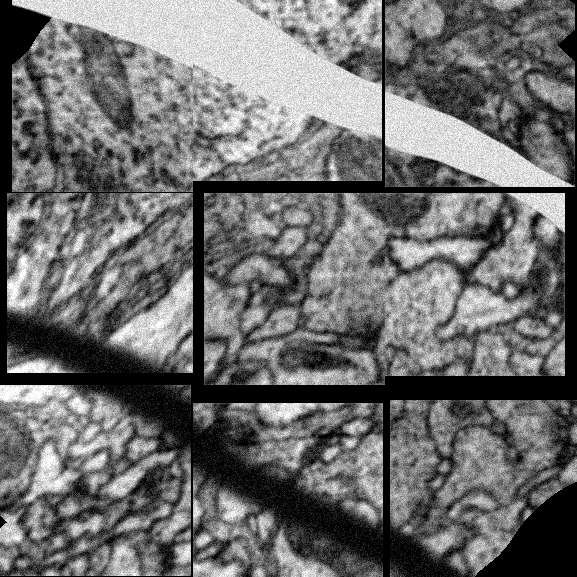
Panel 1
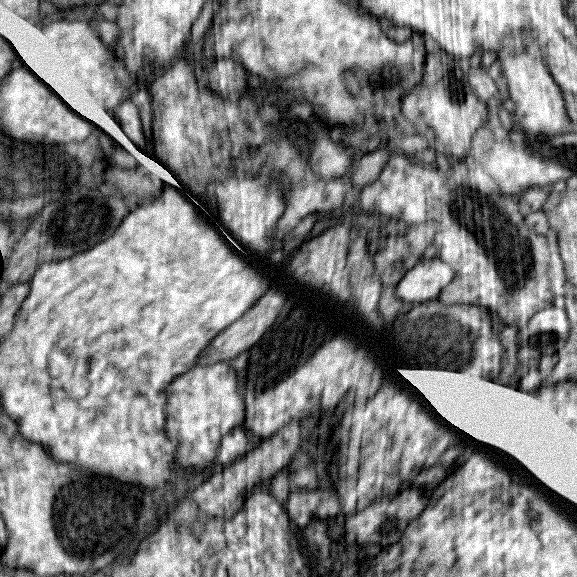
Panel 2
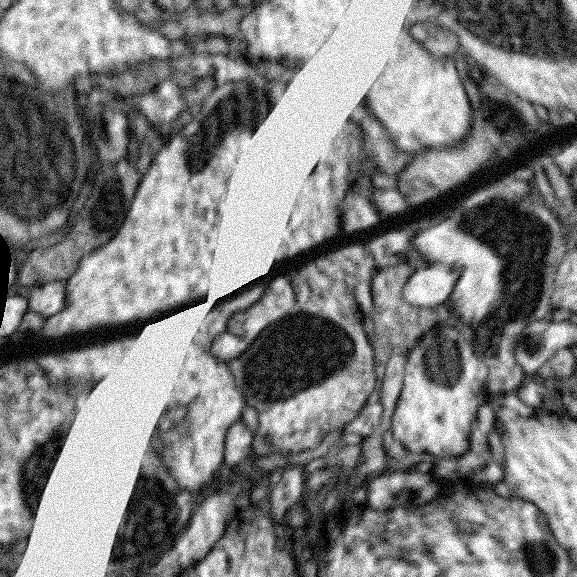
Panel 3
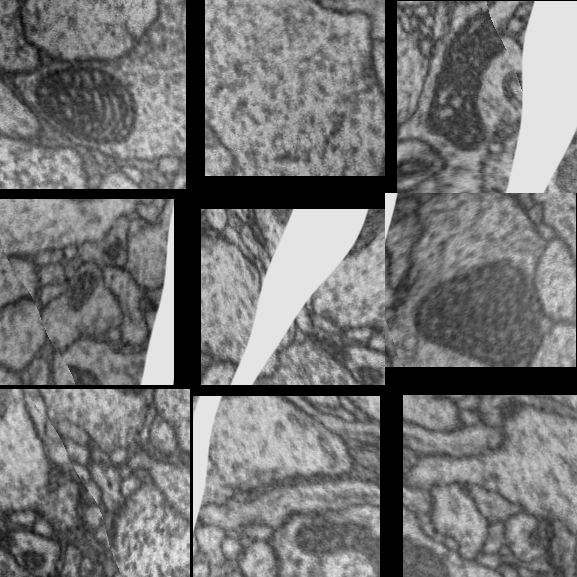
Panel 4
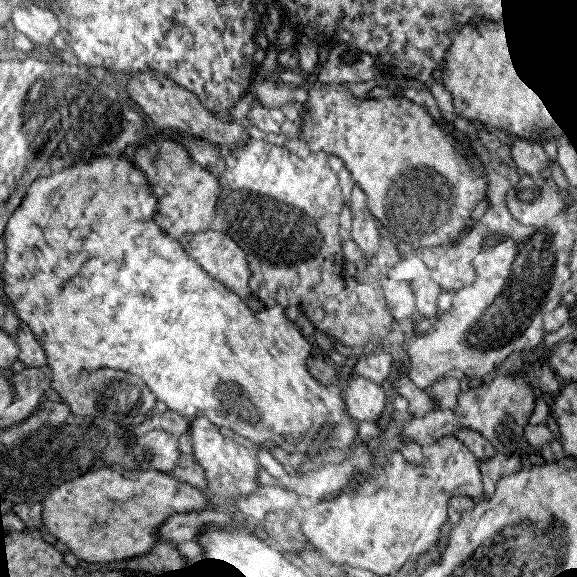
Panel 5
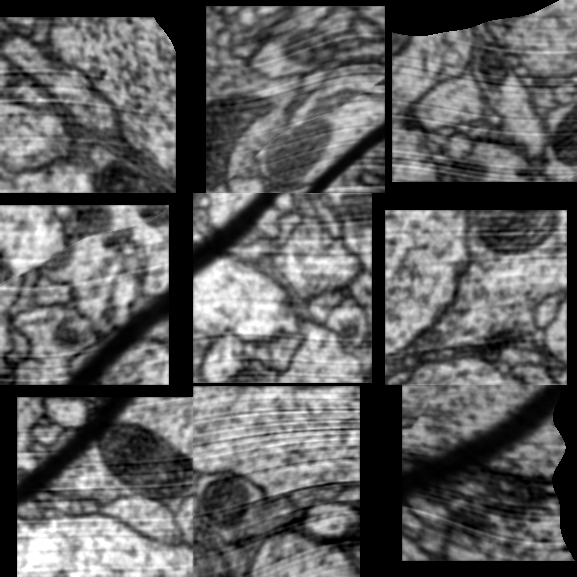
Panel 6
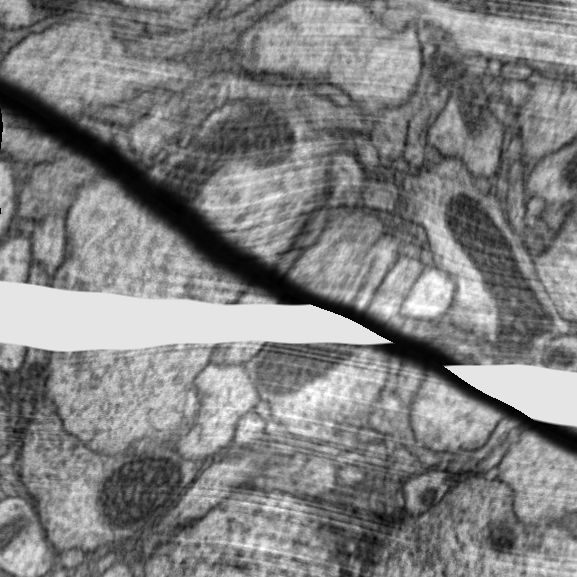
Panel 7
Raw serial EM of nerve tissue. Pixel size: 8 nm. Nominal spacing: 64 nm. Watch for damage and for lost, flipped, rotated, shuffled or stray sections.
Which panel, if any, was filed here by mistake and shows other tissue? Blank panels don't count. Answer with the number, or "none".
1

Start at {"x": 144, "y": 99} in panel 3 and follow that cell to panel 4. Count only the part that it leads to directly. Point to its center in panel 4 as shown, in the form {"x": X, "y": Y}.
{"x": 455, "y": 516}

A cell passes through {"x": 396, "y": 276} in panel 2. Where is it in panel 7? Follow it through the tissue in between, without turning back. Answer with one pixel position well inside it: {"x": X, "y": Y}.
{"x": 380, "y": 258}

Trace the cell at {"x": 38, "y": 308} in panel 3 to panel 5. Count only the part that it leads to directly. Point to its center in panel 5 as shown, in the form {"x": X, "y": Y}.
{"x": 32, "y": 356}

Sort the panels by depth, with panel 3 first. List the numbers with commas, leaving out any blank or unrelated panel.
3, 7, 4, 5, 6, 2

